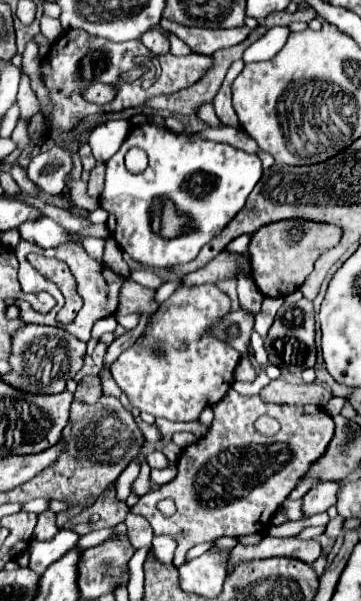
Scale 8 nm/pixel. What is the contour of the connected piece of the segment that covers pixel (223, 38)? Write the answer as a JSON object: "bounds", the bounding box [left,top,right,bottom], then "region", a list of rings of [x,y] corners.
{"bounds":[160,18,248,56],"region":[[[168,18],[160,20],[160,26],[174,32],[180,40],[184,40],[192,52],[196,54],[204,54],[204,56],[212,56],[216,50],[240,44],[248,34],[248,26],[240,26],[240,28],[228,28],[228,30],[210,30],[210,28],[188,28],[182,26],[178,22],[172,22]]]}

